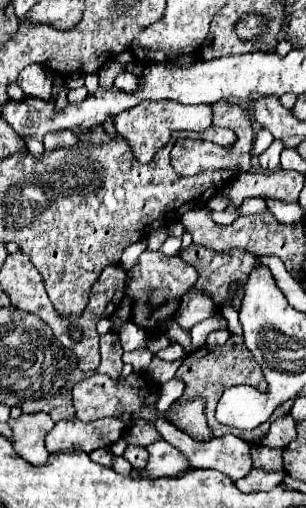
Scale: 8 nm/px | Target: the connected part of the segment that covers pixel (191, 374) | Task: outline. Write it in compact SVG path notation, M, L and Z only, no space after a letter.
M231 334L229 340L223 344L223 346L201 346L197 350L193 350L191 354L187 354L175 374L175 378L183 380L185 384L185 390L183 390L183 396L177 400L179 404L183 400L195 400L195 398L201 398L205 400L205 416L207 416L207 424L213 432L213 436L221 436L225 432L231 432L247 442L259 442L259 438L269 430L269 422L263 424L261 428L257 428L255 432L245 432L245 430L233 430L233 428L225 428L223 424L215 422L215 406L217 406L217 400L221 398L223 390L227 390L229 386L235 386L235 384L249 384L253 388L257 388L259 392L265 392L267 390L267 382L261 374L261 368L259 364L255 362L253 354L243 346L243 336L239 334Z

